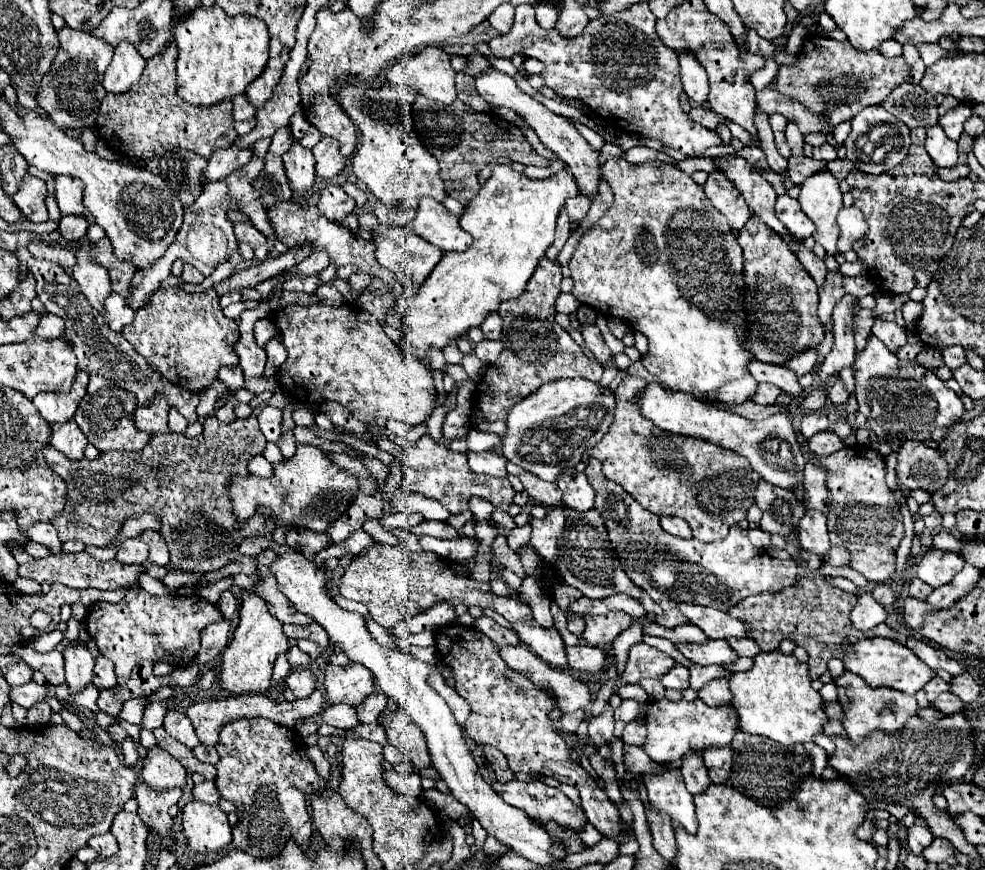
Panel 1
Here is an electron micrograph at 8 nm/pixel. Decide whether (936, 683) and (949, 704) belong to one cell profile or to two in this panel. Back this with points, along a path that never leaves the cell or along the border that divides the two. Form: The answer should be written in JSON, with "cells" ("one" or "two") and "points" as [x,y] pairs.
{"cells":"two","points":[[932,704],[935,701],[937,701],[938,696],[940,696],[940,694],[946,693],[950,690]]}

